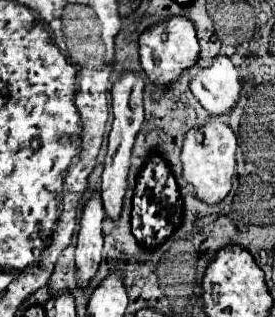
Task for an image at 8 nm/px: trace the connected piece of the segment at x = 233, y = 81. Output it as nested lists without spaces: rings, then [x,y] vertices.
[[[216,55],[208,67],[194,73],[190,89],[200,105],[212,115],[226,115],[238,101],[240,81],[236,67],[226,55]]]

